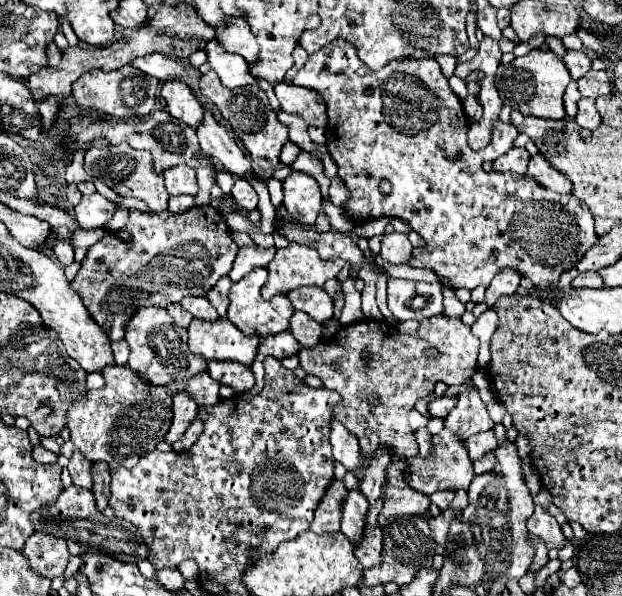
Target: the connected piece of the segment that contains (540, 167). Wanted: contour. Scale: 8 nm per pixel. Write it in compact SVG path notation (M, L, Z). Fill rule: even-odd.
M536 153L530 163L528 163L528 175L534 177L542 187L546 189L554 189L556 193L570 193L572 191L572 181L568 179L566 173L558 171L556 167L552 167L542 153Z

